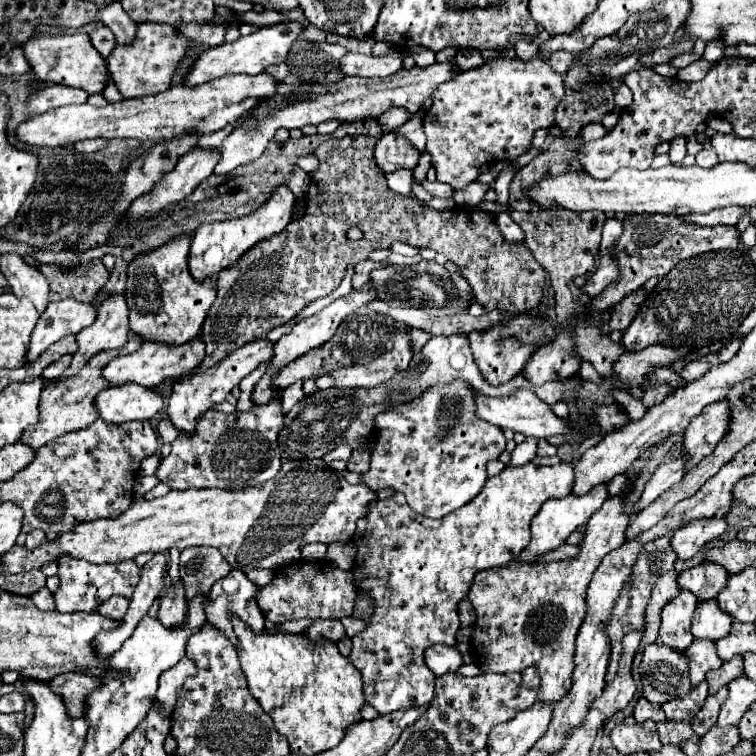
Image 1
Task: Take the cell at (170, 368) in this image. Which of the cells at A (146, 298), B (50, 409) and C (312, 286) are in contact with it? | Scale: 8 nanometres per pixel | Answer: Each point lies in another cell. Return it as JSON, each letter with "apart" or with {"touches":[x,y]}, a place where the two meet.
{"A":{"touches":[172,343]},"B":{"touches":[116,357]},"C":{"touches":[204,349]}}

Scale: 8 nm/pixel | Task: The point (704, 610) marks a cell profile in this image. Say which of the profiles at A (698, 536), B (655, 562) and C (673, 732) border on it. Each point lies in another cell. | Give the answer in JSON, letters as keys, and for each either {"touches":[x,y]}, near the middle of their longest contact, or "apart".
{"A":"apart","B":"apart","C":"apart"}

